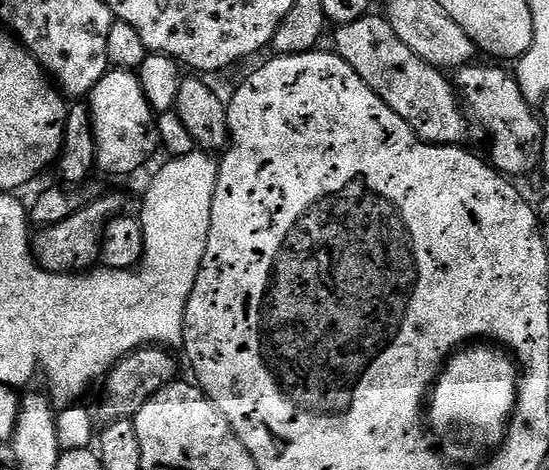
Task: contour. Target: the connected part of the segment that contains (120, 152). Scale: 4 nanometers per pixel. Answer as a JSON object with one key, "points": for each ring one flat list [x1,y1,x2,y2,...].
{"points":[[109,69,88,95,94,129,97,169,106,174,134,174,154,153,159,153,158,119,140,88,134,70]]}

